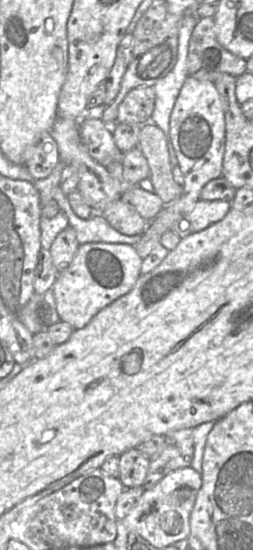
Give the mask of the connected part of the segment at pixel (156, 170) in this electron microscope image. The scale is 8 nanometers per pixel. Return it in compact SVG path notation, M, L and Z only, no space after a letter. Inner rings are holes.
M154 123L143 125L137 148L146 157L149 168L149 179L154 192L161 198L164 205L176 201L182 193L182 188L175 182L170 163L167 137Z

